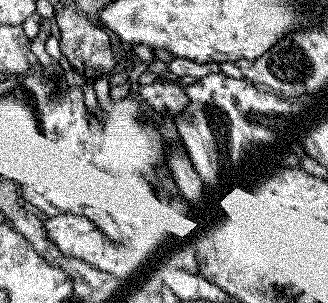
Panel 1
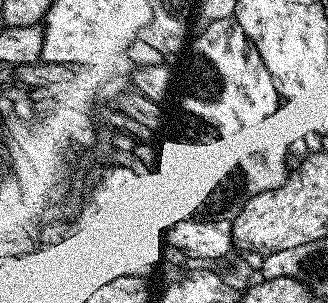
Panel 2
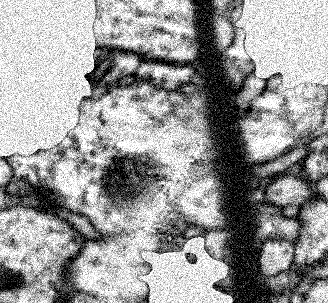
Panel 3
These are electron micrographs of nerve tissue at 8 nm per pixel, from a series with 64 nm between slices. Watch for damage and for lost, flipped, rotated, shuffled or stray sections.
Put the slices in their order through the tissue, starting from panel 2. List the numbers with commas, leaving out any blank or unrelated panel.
2, 1, 3

